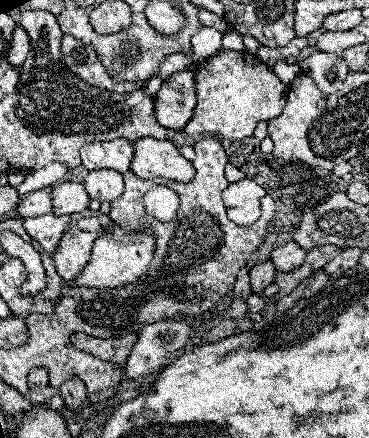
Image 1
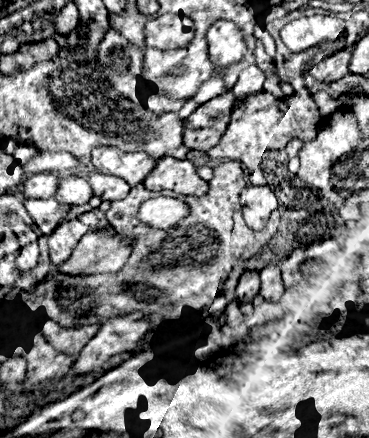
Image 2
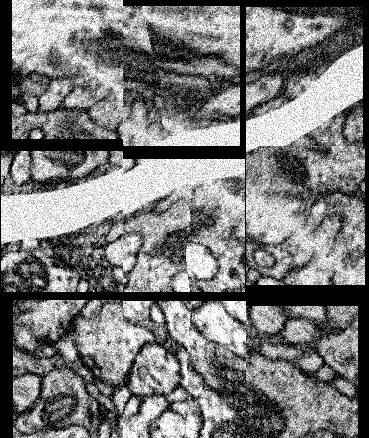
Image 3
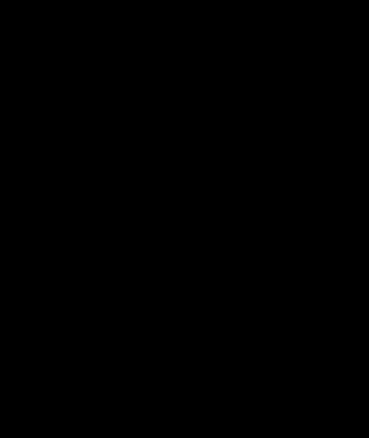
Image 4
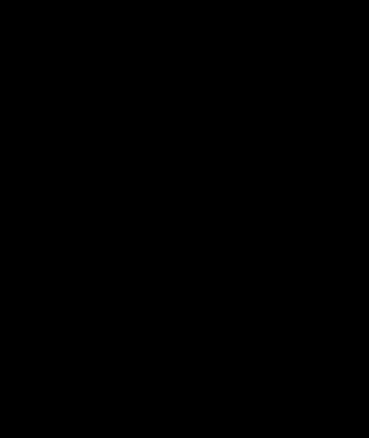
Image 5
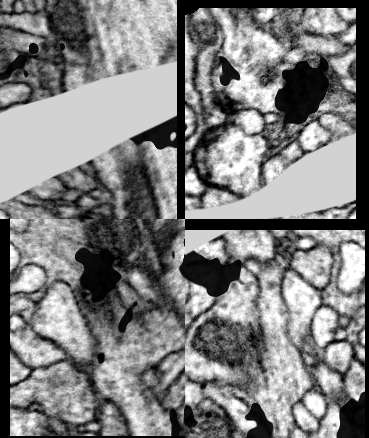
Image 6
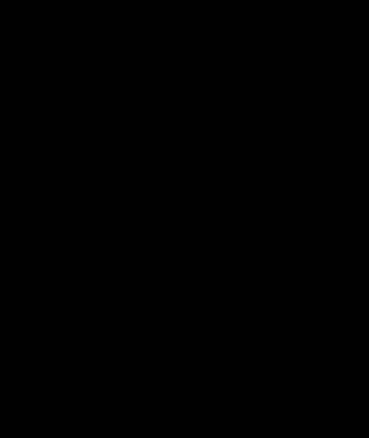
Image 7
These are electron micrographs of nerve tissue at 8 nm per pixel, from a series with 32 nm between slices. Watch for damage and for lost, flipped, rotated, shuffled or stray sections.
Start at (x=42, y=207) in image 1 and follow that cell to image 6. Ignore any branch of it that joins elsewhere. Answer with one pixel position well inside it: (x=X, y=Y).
(x=332, y=383)

